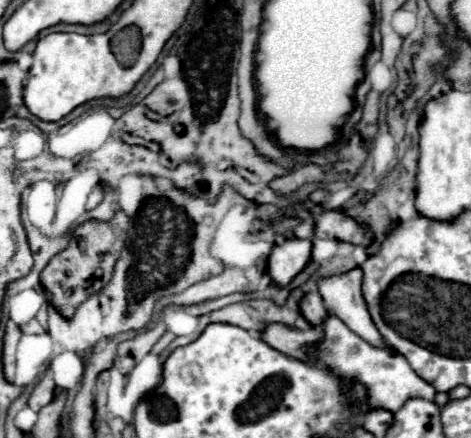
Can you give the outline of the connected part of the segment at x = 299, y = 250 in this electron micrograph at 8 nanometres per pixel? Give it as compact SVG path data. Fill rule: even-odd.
M284 239L270 251L266 271L274 283L286 287L310 261L312 243L308 239Z

